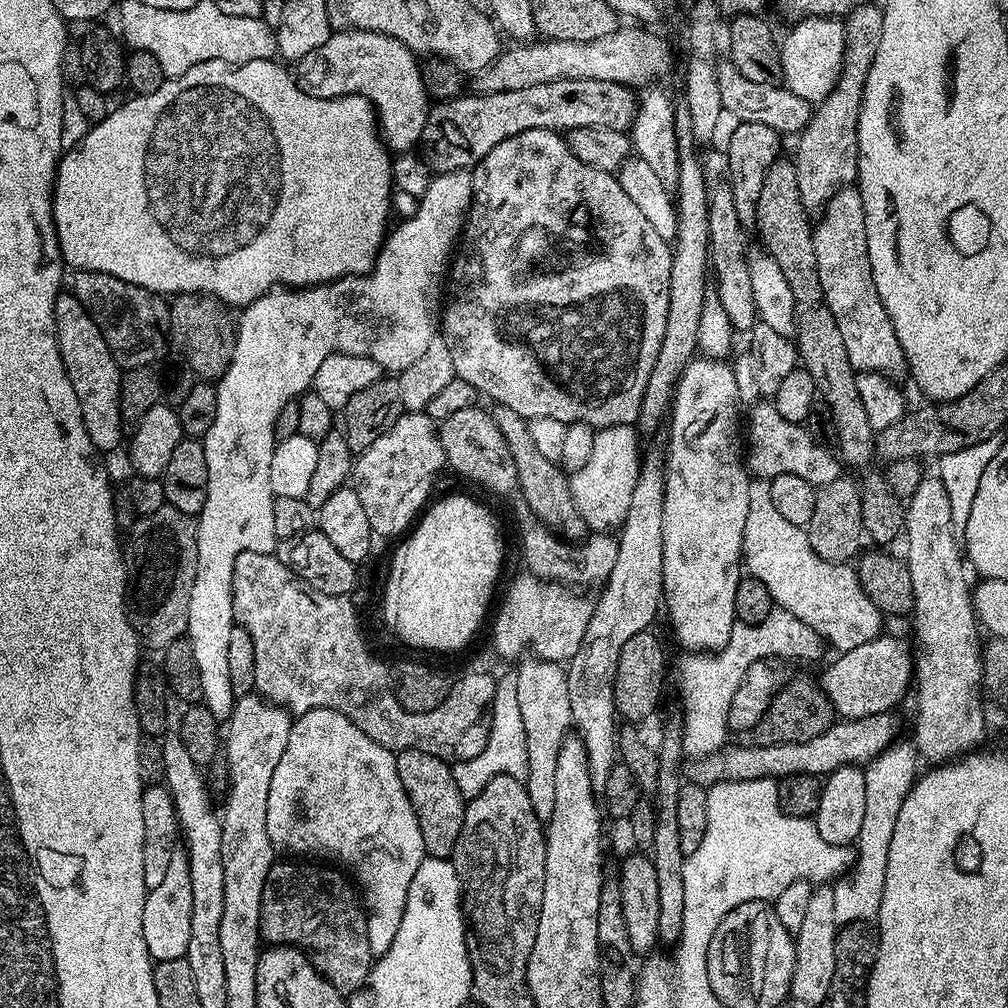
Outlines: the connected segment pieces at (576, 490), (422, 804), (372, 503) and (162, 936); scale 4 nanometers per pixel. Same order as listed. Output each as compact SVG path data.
M631 424L610 426L597 431L594 447L590 453L590 459L586 461L586 466L582 466L582 470L571 473L568 481L570 494L574 498L574 506L584 520L585 529L596 534L612 534L624 524L626 512L630 510L630 498L634 498L634 482L638 482L642 463L640 443L642 443L641 437L638 435L637 429Z
M401 747L396 753L396 765L398 778L402 778L402 790L406 790L406 798L410 798L410 806L422 830L425 853L434 858L449 859L462 830L466 807L464 795L458 790L458 782L454 782L452 764L434 754L426 754L426 750Z
M405 411L404 415L398 418L398 422L394 422L394 426L390 426L390 430L386 430L378 438L374 438L371 446L355 457L350 477L351 487L355 488L358 499L362 501L362 507L366 510L366 519L370 521L373 533L377 537L396 535L396 537L399 537L401 535L401 533L399 534L400 503L416 487L426 480L434 479L440 471L445 471L445 468L446 461L444 459L444 451L442 450L442 442L440 441L438 424L437 421L428 417L427 411Z
M177 850L170 858L170 870L166 870L162 883L147 889L142 906L142 938L146 938L146 950L153 961L183 960L187 957L191 913L188 857L183 851Z

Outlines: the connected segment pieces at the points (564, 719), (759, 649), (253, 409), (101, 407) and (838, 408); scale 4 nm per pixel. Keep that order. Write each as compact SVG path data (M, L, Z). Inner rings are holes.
M525 659L519 665L521 668L515 669L514 675L518 682L518 707L522 710L522 724L526 726L526 787L530 794L530 806L534 806L541 822L548 822L554 814L554 774L558 767L558 752L573 727L570 690L568 673L557 661L531 659Z
M773 607L772 612L761 624L741 624L732 627L730 642L719 652L688 652L677 662L680 671L680 696L684 699L684 724L682 739L684 755L688 758L703 758L725 747L722 736L730 736L728 715L730 698L742 682L746 670L754 662L776 658L772 656L801 656L804 660L820 660L824 656L826 641L806 622L802 622L785 608Z
M461 170L459 172L441 172L433 175L429 182L429 188L423 197L415 205L416 213L409 218L405 224L400 224L391 229L390 235L384 242L380 255L377 257L371 272L363 276L344 276L341 280L331 280L328 284L315 284L313 288L289 288L277 286L266 294L262 294L257 300L243 309L244 312L238 316L238 327L236 328L236 344L232 348L232 357L228 363L228 369L220 377L216 384L218 394L218 414L214 414L214 426L202 437L202 443L206 450L206 466L208 467L208 497L204 503L204 509L200 511L196 526L196 577L194 586L190 590L190 618L188 619L188 630L186 638L192 643L194 650L194 662L198 662L198 674L202 674L202 690L204 707L211 710L218 718L226 718L232 713L234 697L230 686L230 669L226 653L230 647L230 630L234 627L232 618L232 575L234 574L234 562L238 554L243 552L270 552L275 553L278 543L274 534L274 502L276 497L270 490L270 458L274 458L274 450L278 443L276 435L276 419L287 404L293 403L297 398L304 395L312 387L314 374L318 374L318 366L326 362L326 358L335 352L345 352L355 356L369 356L374 362L380 364L381 369L399 374L406 366L411 366L415 360L430 346L430 342L438 335L438 329L442 324L442 301L446 296L446 277L450 272L450 261L454 256L454 249L462 236L464 221L468 218L468 207L472 205L472 174L471 171Z
M61 291L54 302L54 326L64 369L70 378L70 386L74 386L74 394L78 394L78 406L82 406L82 422L86 426L86 434L90 434L90 442L97 453L112 452L119 446L120 439L122 444L126 431L120 413L122 369L112 357L106 338L102 338L102 330L98 330L92 316L71 291Z
M781 158L766 170L766 182L762 182L762 194L758 194L756 203L755 235L760 235L759 243L765 252L778 262L786 283L794 294L794 314L796 315L796 335L794 343L798 353L799 363L814 378L816 395L828 407L832 415L832 424L836 427L835 451L845 465L852 468L864 468L876 460L876 431L866 422L866 410L862 407L862 398L858 395L857 371L850 366L850 358L846 358L846 345L842 342L842 333L834 323L834 314L830 314L830 306L826 306L826 298L822 294L822 282L818 282L818 261L814 258L814 224L810 214L802 206L802 198L798 190L798 170L791 159Z

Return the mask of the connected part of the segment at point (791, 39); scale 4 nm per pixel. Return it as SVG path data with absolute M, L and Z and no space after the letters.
M811 16L795 21L779 41L783 85L804 101L823 101L836 84L840 64L846 50L844 20L830 16Z

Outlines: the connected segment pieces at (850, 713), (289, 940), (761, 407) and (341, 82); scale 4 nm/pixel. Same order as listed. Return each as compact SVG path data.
M887 634L865 638L862 646L854 646L854 650L849 652L840 652L837 657L824 672L822 691L824 697L832 703L833 713L846 720L892 712L914 680L913 653L908 653L902 641Z
M273 861L262 890L260 939L268 946L291 946L305 952L308 961L340 992L351 994L361 991L369 983L374 963L368 937L368 917L361 897L346 876L344 878L332 868L318 866L316 862L308 863L312 864Z
M757 399L757 404L746 412L746 467L753 477L767 482L778 474L794 474L797 478L806 478L806 482L823 486L834 482L842 474L842 464L837 453L831 447L819 444L810 433L807 427L791 424L778 414L778 410L767 399Z
M354 28L333 31L331 38L318 46L318 50L298 61L294 72L303 92L314 98L366 97L376 109L385 145L393 153L403 154L421 143L430 107L430 97L424 88L424 74L421 65L416 63L416 53L394 37Z

